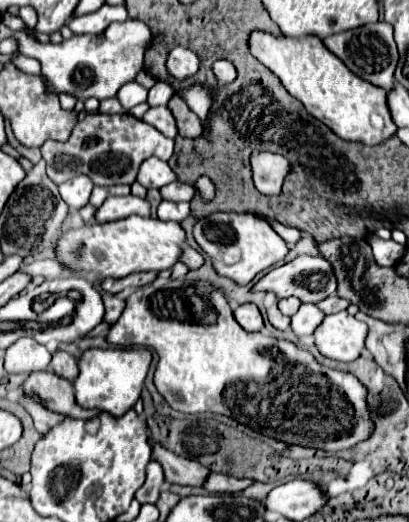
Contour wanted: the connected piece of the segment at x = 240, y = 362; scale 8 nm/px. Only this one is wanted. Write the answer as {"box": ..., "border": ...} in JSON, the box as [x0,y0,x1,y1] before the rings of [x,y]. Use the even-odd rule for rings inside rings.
{"box":[106,278,372,452],"border":[[[158,278],[154,284],[138,288],[126,298],[122,316],[110,326],[106,340],[116,346],[152,348],[158,354],[154,386],[178,412],[218,412],[236,418],[240,424],[250,426],[264,436],[326,452],[352,448],[370,436],[372,422],[366,404],[368,392],[364,392],[364,386],[356,376],[318,364],[312,354],[296,348],[292,342],[276,340],[262,332],[242,330],[232,316],[226,296],[220,292],[210,294],[210,288],[208,282]]]}

